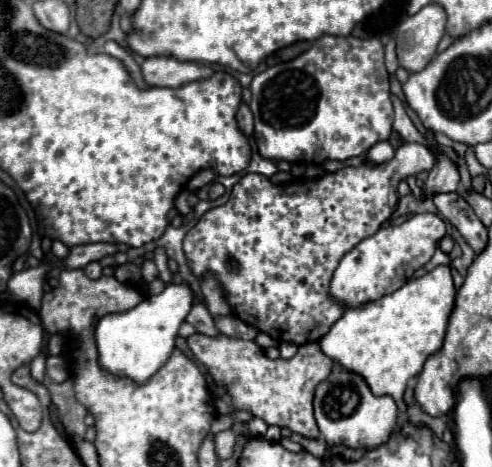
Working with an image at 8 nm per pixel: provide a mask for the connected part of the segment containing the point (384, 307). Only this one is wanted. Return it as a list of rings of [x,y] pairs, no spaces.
[[[439,265],[375,303],[361,309],[347,309],[319,341],[327,357],[363,375],[375,395],[391,395],[395,399],[399,410],[398,429],[408,420],[407,406],[402,400],[407,381],[419,375],[425,359],[441,349],[449,315],[455,309],[455,293],[457,287],[451,277],[451,267]]]

